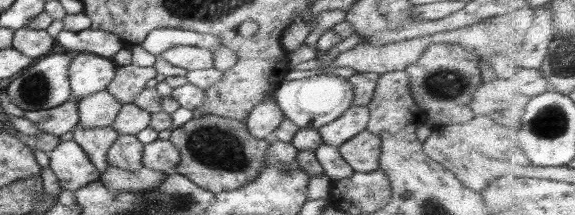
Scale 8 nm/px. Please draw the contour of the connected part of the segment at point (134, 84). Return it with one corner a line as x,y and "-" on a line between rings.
117,66
114,79
106,88
121,104
133,103
135,97
146,87
146,83
157,77
154,67

